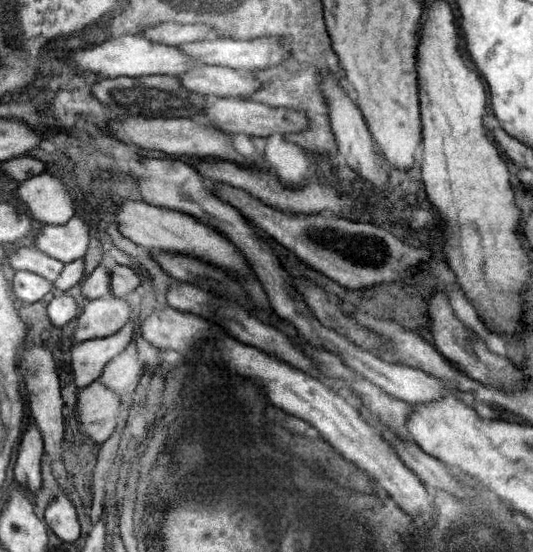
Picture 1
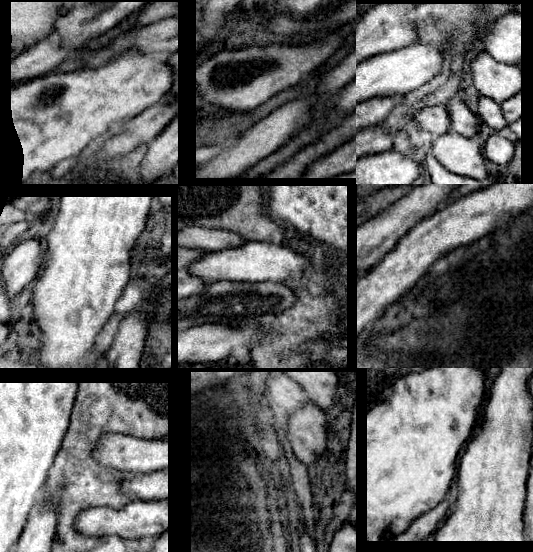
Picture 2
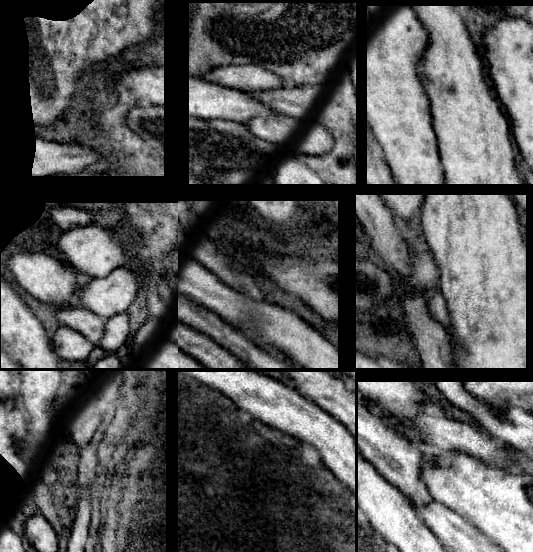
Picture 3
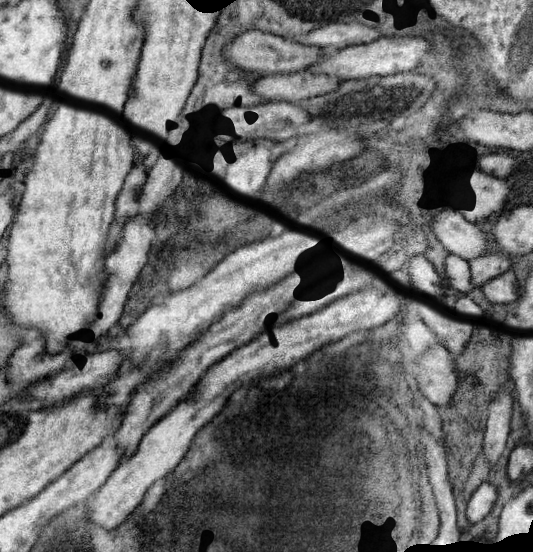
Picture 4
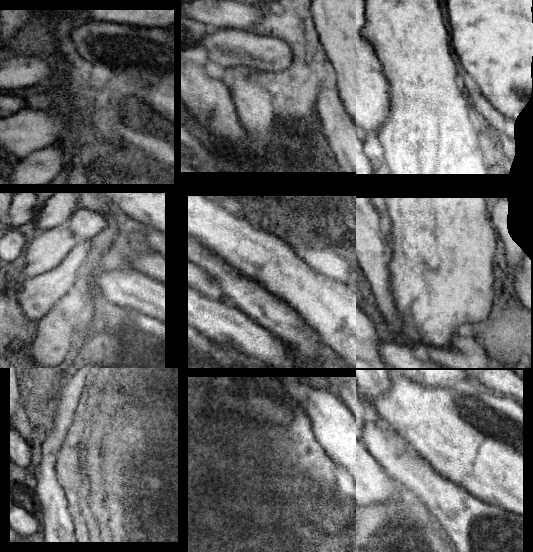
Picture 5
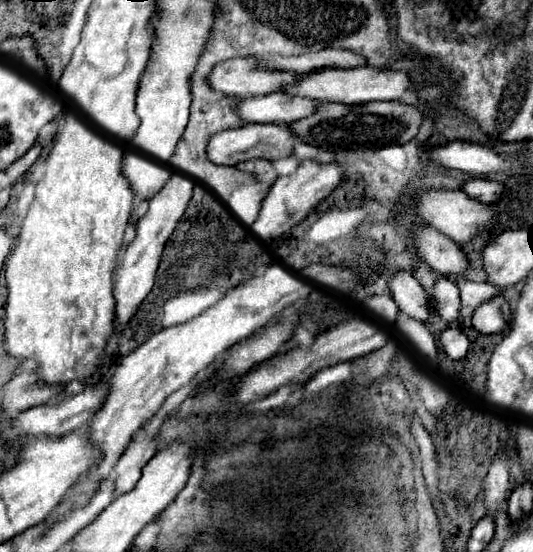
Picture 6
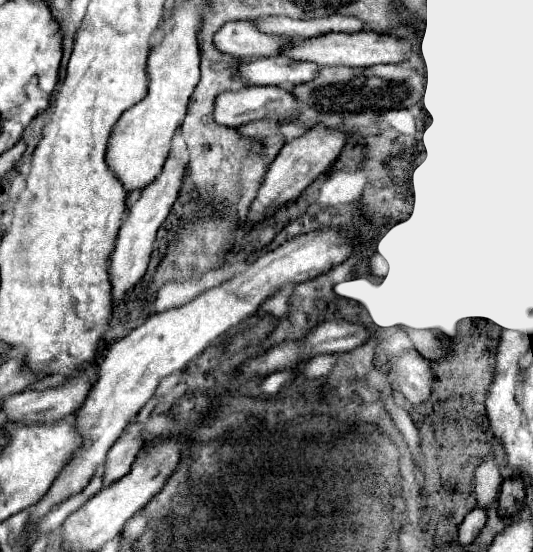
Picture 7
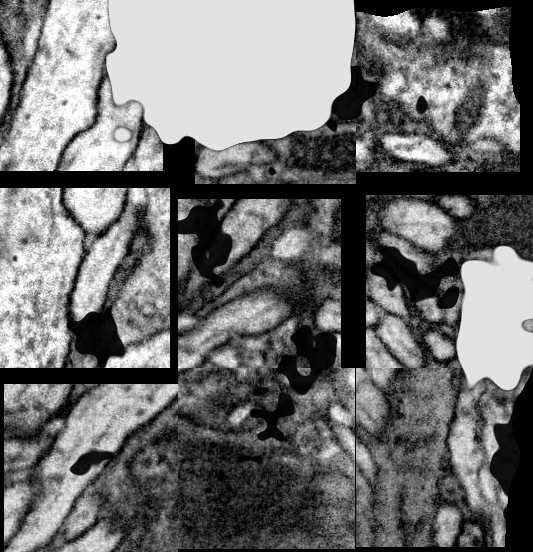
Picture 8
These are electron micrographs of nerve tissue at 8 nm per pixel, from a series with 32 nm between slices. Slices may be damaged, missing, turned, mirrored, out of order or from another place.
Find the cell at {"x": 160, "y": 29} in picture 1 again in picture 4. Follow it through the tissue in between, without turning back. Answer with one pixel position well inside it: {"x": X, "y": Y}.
{"x": 333, "y": 35}

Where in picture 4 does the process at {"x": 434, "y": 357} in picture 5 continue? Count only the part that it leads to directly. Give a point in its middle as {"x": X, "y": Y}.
{"x": 29, "y": 365}

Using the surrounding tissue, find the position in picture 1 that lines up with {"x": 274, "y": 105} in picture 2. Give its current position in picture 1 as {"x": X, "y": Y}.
{"x": 319, "y": 278}

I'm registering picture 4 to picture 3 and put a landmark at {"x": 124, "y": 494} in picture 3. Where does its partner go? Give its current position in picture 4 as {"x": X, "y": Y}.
{"x": 397, "y": 461}

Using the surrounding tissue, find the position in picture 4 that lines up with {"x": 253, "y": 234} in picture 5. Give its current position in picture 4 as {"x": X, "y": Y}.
{"x": 261, "y": 250}

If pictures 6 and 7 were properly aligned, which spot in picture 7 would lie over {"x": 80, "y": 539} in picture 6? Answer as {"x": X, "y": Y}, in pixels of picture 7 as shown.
{"x": 74, "y": 521}

